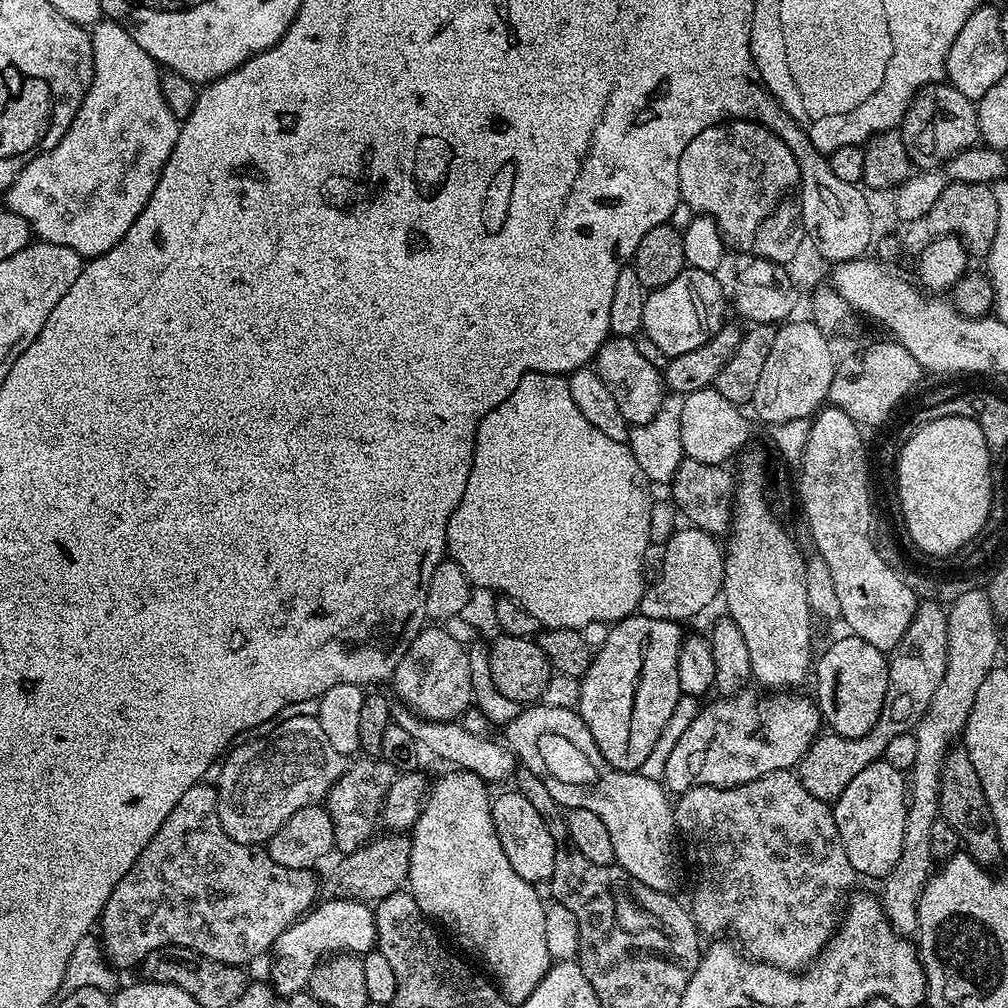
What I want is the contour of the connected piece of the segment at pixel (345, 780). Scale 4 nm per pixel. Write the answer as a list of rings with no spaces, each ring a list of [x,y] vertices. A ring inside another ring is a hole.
[[[360,758],[352,763],[345,767],[344,776],[338,778],[326,797],[326,807],[336,830],[335,851],[340,854],[357,852],[362,845],[369,843],[373,835],[372,823],[381,815],[386,794],[398,775],[394,765],[383,758],[376,758],[371,762]]]

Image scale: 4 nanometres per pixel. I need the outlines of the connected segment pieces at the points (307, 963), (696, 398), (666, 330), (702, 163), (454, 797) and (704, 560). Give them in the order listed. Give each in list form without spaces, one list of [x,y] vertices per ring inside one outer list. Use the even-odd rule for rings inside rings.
[[[331,897],[317,903],[310,911],[290,925],[273,944],[272,958],[276,963],[270,970],[273,991],[282,998],[305,991],[313,979],[322,956],[334,952],[371,951],[376,944],[376,918],[373,909],[363,901]]]
[[[709,386],[683,397],[681,401],[680,433],[687,459],[706,465],[725,465],[745,447],[750,436],[750,422],[737,405]]]
[[[685,266],[674,278],[674,282],[666,282],[666,286],[653,288],[644,297],[642,310],[643,335],[648,335],[648,340],[660,352],[665,352],[665,357],[671,358],[687,354],[708,343],[713,335],[726,323],[724,317],[724,288],[720,285],[719,275],[716,272],[694,269]]]
[[[730,120],[715,124],[713,128],[702,130],[702,134],[698,134],[698,138],[694,138],[694,142],[690,142],[686,150],[682,150],[682,158],[678,162],[679,199],[693,213],[712,219],[729,245],[737,244],[737,249],[747,249],[755,241],[756,231],[762,226],[762,222],[787,197],[784,195],[799,185],[800,167],[794,154],[790,154],[790,148],[782,138],[773,136],[770,130],[752,120]],[[763,155],[772,160],[780,159],[784,163],[785,172],[780,172],[779,166],[771,164]]]
[[[465,770],[448,771],[452,772],[434,780],[418,818],[410,829],[412,846],[406,888],[412,893],[425,916],[434,918],[437,925],[445,924],[452,931],[453,938],[465,948],[463,951],[465,953],[473,952],[489,968],[487,971],[490,973],[491,979],[498,985],[500,993],[507,998],[509,1005],[519,1006],[522,1002],[526,1002],[526,998],[530,998],[530,994],[534,994],[534,986],[538,986],[538,982],[542,982],[542,978],[548,973],[548,969],[554,960],[551,950],[548,949],[548,916],[544,913],[544,904],[540,901],[539,894],[536,893],[539,892],[537,885],[526,882],[526,878],[522,878],[514,871],[514,866],[510,866],[510,858],[506,858],[506,850],[502,850],[502,842],[498,842],[498,834],[494,830],[494,822],[492,821],[492,800],[490,795],[488,796],[489,785],[472,772]]]
[[[685,526],[668,540],[658,580],[645,589],[637,608],[639,615],[659,621],[684,620],[706,609],[723,589],[724,555],[719,541],[700,528]]]

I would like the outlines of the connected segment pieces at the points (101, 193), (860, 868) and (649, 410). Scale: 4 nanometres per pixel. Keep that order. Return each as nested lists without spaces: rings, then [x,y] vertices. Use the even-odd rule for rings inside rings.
[[[101,18],[91,25],[90,35],[92,38],[92,84],[88,88],[88,93],[82,98],[82,106],[77,110],[76,116],[70,122],[66,134],[62,134],[58,146],[54,146],[48,152],[33,156],[29,164],[23,165],[16,172],[14,182],[6,193],[8,211],[13,216],[26,221],[29,228],[43,243],[68,246],[70,250],[74,250],[81,258],[102,255],[122,239],[126,234],[126,230],[130,230],[130,226],[134,226],[134,218],[138,218],[138,214],[142,214],[146,202],[150,202],[150,194],[154,194],[154,186],[158,186],[162,170],[174,150],[174,142],[178,142],[181,126],[181,121],[176,120],[174,114],[170,114],[170,106],[166,106],[166,98],[162,98],[162,90],[160,89],[161,69],[156,61],[152,59],[152,56],[146,54],[146,50],[142,50],[142,46],[138,46],[138,42],[134,42],[134,38],[130,38],[130,34],[125,30],[123,24],[115,20]]]
[[[883,758],[866,766],[866,770],[861,770],[855,778],[850,778],[850,786],[846,786],[846,790],[842,790],[842,794],[836,797],[832,808],[834,822],[838,826],[842,846],[846,846],[846,858],[850,858],[850,866],[861,877],[883,878],[898,862],[903,850],[903,827],[906,826],[907,806],[905,773],[887,764]]]
[[[612,336],[604,341],[594,361],[594,370],[606,382],[606,390],[614,394],[618,410],[629,425],[648,423],[665,403],[666,387],[661,373],[636,349],[637,341],[630,336]]]

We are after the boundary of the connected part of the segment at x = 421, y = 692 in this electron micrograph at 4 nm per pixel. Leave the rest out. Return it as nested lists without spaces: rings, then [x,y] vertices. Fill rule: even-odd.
[[[425,626],[402,654],[390,681],[395,699],[425,720],[459,721],[473,707],[468,648],[454,642],[440,626]]]

